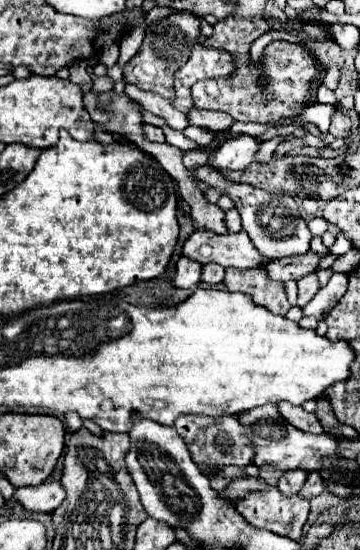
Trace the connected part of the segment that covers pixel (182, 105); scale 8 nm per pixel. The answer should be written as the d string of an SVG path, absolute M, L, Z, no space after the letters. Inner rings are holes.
M203 37L193 45L189 61L175 73L175 101L173 107L181 113L195 109L191 87L203 79L231 77L235 71L235 59L225 49L215 49L205 45Z

